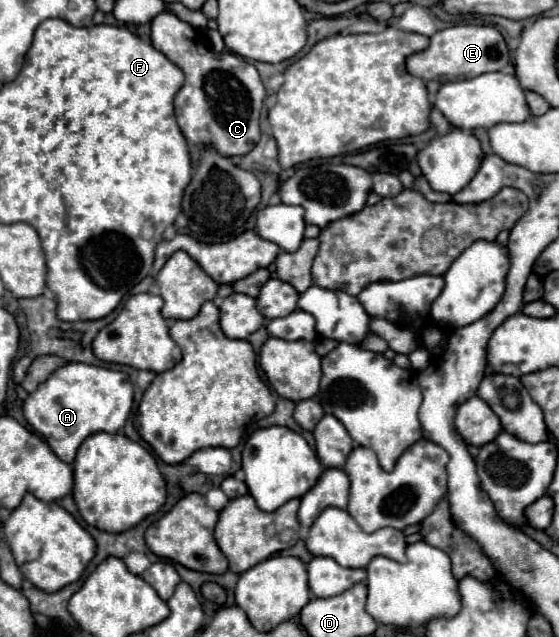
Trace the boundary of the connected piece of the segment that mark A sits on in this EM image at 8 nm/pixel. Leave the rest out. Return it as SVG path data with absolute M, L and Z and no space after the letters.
M66 362L28 394L22 412L26 422L42 434L52 452L62 462L72 464L76 450L86 436L94 432L120 432L130 416L132 404L134 392L128 374L82 362Z

